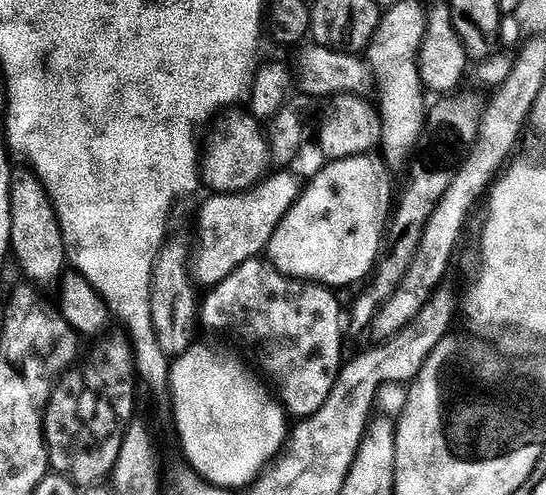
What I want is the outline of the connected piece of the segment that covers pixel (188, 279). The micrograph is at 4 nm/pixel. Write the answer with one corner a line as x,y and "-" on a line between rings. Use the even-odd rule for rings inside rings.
172,246
162,250
156,262
149,299
151,300
152,324
156,330
160,347
166,357
176,358
191,346
191,340
189,340
185,327
190,324
192,317
193,319
196,317
199,300
195,298
197,274
192,274
195,254
192,251
183,253
179,247

